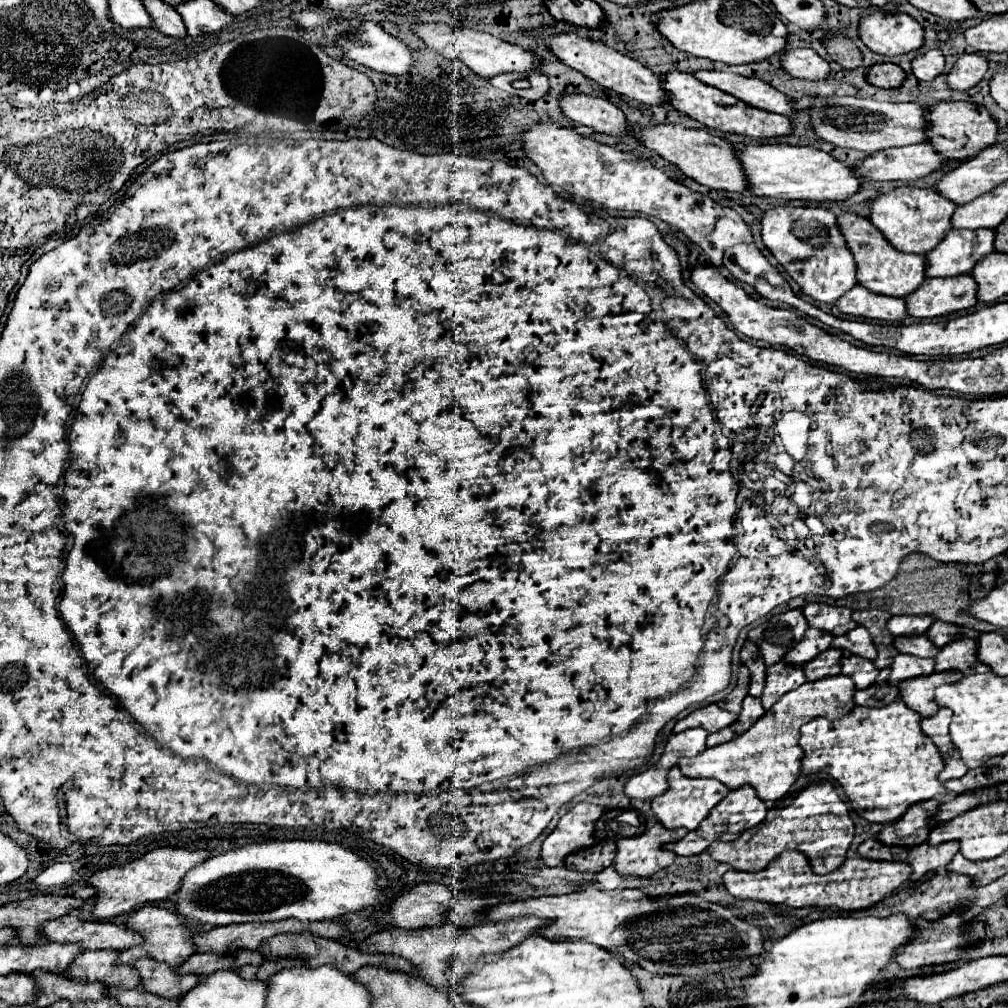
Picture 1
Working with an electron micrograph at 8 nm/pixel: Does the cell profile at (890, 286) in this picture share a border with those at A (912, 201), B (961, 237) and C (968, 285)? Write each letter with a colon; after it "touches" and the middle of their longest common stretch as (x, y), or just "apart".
A: touches (889, 242)
B: touches (925, 267)
C: touches (915, 289)

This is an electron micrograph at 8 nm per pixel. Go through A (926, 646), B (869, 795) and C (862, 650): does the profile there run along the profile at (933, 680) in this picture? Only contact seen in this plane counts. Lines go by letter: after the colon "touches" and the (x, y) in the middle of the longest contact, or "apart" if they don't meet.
A: apart
B: touches (910, 708)
C: apart

